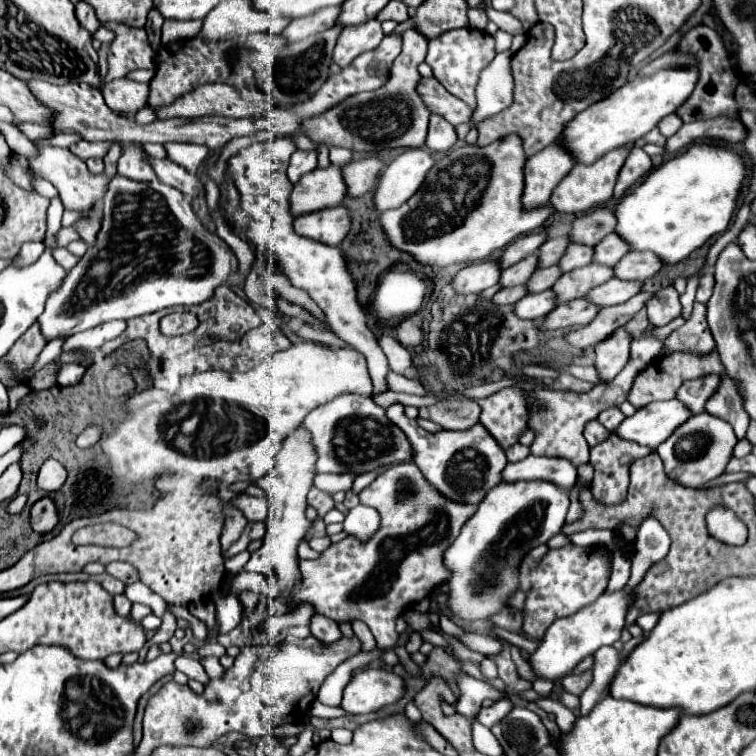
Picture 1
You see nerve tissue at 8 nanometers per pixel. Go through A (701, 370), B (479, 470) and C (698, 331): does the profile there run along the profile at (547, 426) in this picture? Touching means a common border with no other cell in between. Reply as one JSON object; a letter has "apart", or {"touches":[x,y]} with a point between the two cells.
{"A":{"touches":[638,374]},"B":"apart","C":{"touches":[662,347]}}

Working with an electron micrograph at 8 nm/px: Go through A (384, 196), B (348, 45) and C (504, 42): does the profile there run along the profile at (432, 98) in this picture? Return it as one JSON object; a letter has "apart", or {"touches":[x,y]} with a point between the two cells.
{"A":"apart","B":"apart","C":"apart"}

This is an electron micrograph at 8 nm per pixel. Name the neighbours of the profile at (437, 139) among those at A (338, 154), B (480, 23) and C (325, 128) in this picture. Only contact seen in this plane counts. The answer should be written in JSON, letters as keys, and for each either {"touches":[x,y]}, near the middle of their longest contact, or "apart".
{"A":"apart","B":"apart","C":{"touches":[427,129]}}

